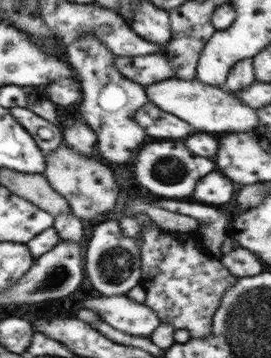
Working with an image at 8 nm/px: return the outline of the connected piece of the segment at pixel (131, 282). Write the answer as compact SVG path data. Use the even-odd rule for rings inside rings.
M119 219L99 220L91 233L91 239L87 240L87 251L85 251L85 274L89 283L101 296L127 295L141 281L141 244L138 237L125 237L120 228Z

